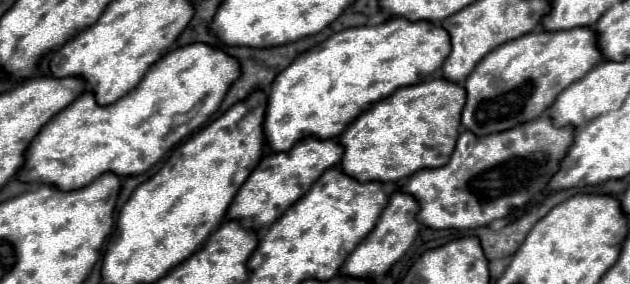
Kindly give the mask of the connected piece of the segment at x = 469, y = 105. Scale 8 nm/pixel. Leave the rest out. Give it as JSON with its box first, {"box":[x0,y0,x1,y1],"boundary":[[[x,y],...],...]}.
{"box":[462,26,600,136],"boundary":[[[586,26],[556,32],[534,30],[510,40],[486,54],[466,80],[468,100],[462,110],[462,124],[470,132],[486,136],[540,118],[552,108],[556,96],[570,86],[570,82],[582,78],[582,74],[590,72],[600,60],[598,32]]]}

